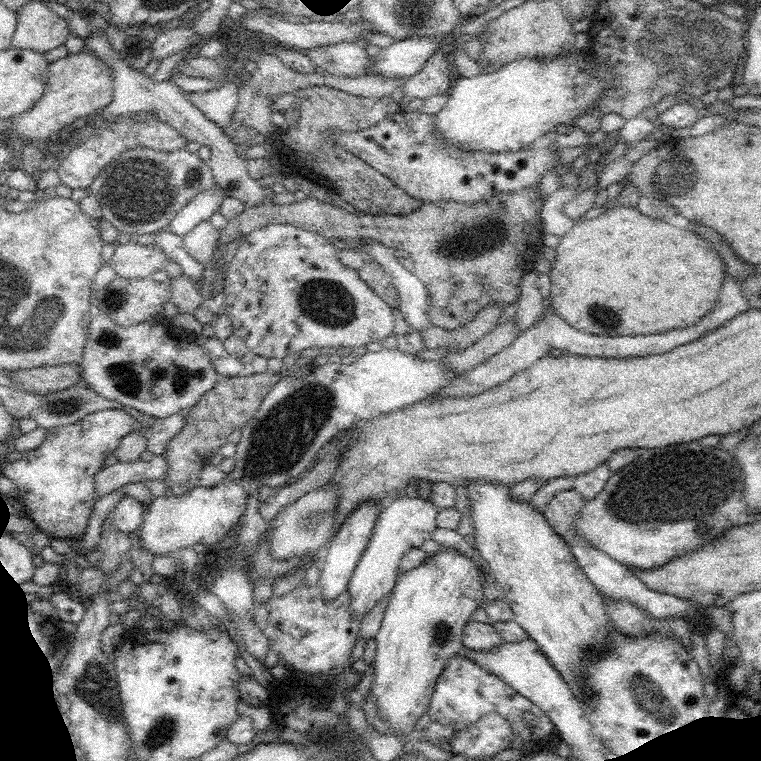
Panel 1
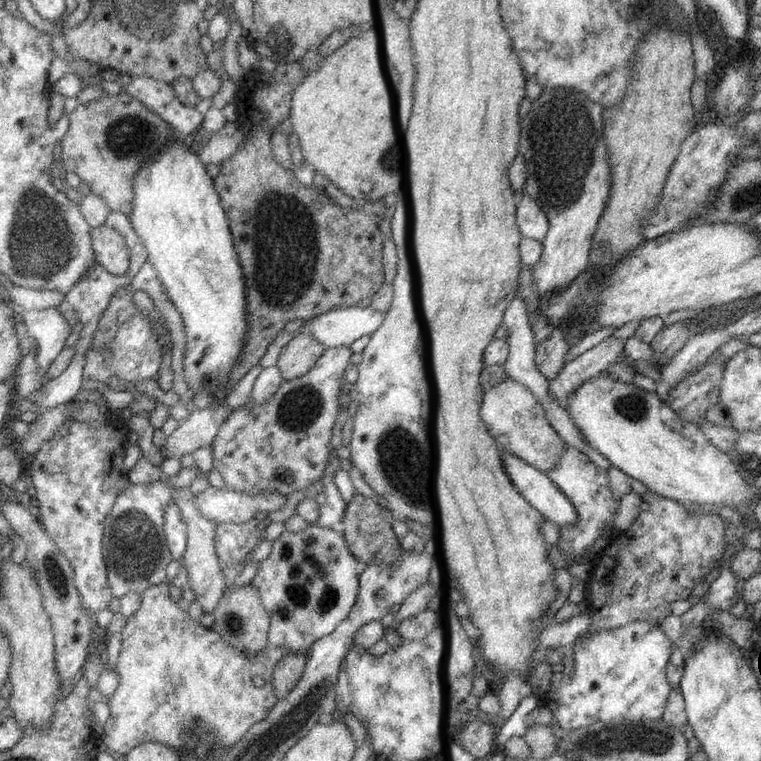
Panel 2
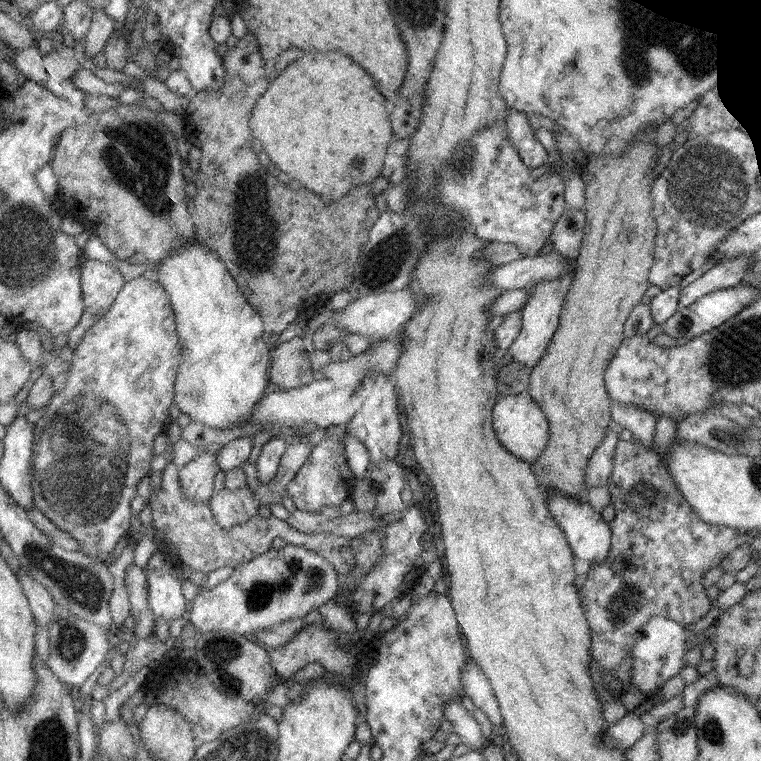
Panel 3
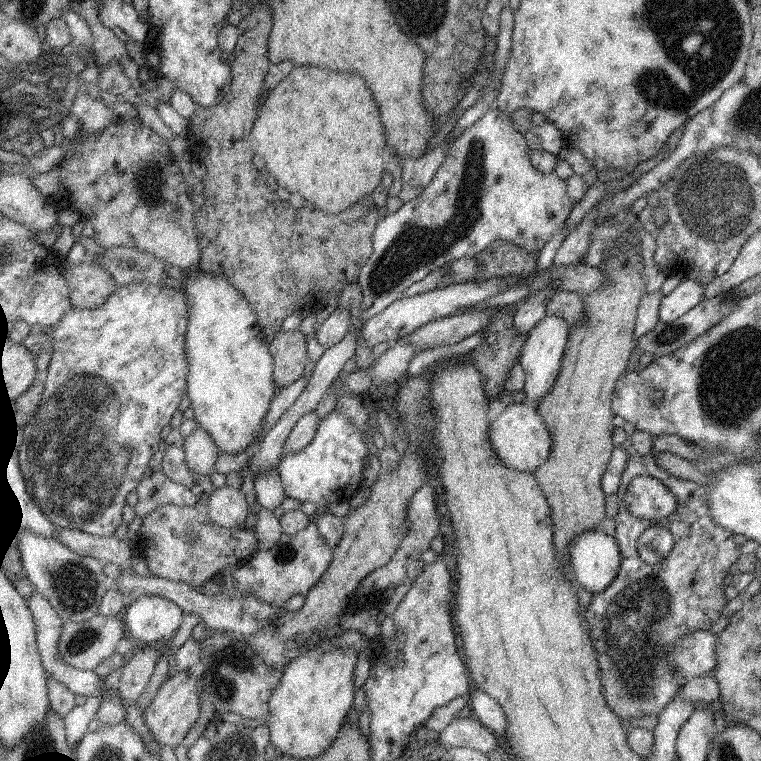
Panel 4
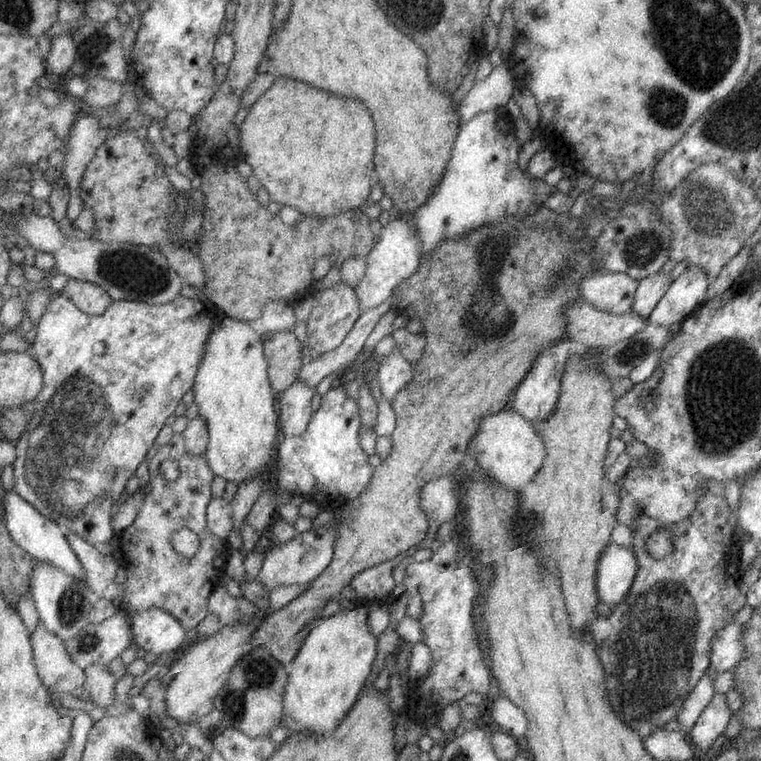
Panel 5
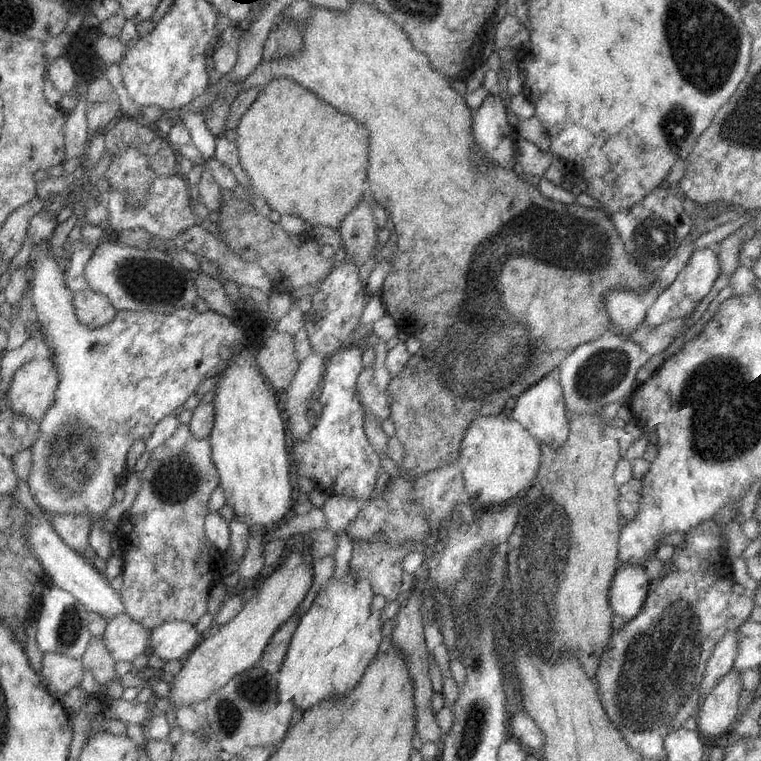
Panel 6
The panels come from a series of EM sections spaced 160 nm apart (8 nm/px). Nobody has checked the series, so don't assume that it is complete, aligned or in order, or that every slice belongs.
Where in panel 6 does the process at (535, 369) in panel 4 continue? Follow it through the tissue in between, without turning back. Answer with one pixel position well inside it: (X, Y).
(541, 410)

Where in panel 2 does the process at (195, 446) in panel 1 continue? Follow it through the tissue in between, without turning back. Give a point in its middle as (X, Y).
(367, 532)

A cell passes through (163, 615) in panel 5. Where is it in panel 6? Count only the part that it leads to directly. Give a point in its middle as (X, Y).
(173, 639)

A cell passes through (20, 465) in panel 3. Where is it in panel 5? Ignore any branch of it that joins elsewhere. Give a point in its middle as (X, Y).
(42, 539)

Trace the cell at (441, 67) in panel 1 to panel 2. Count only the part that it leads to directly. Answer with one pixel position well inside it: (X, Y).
(106, 242)

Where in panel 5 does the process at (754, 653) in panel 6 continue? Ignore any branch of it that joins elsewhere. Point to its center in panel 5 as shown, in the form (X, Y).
(726, 653)

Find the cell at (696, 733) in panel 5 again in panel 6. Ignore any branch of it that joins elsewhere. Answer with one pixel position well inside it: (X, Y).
(718, 711)

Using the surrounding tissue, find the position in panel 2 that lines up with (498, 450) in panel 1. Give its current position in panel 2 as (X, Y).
(467, 291)

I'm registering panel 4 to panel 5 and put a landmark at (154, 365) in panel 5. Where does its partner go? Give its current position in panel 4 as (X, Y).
(161, 362)

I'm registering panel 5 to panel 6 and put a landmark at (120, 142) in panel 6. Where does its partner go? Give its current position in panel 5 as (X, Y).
(119, 141)

